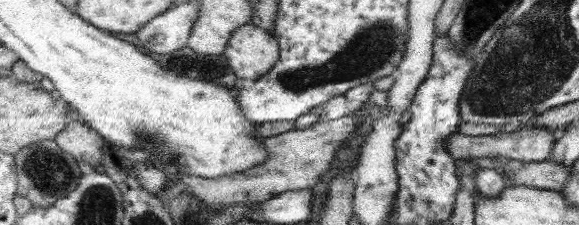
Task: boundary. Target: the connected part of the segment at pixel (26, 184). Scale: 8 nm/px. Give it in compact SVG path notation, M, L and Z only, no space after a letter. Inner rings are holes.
M55 140L42 141L22 149L17 156L17 165L20 167L19 194L32 201L34 206L43 208L50 208L58 200L69 197L78 190L78 185L84 177L78 159L66 152Z

